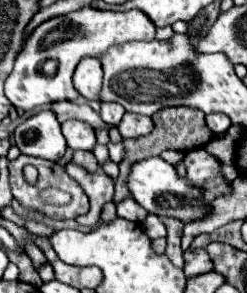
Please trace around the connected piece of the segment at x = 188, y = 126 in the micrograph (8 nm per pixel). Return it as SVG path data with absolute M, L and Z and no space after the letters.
M176 106L176 108L162 108L160 112L156 112L152 116L154 120L154 130L148 136L136 138L136 140L124 140L124 160L120 162L120 176L116 180L116 196L114 202L120 202L122 198L126 198L128 192L128 170L132 168L134 162L138 162L140 158L152 158L152 156L160 156L160 152L172 148L172 150L180 150L180 152L188 152L194 148L204 146L206 142L210 142L214 138L212 130L206 126L206 116L202 110L192 110L186 106Z

